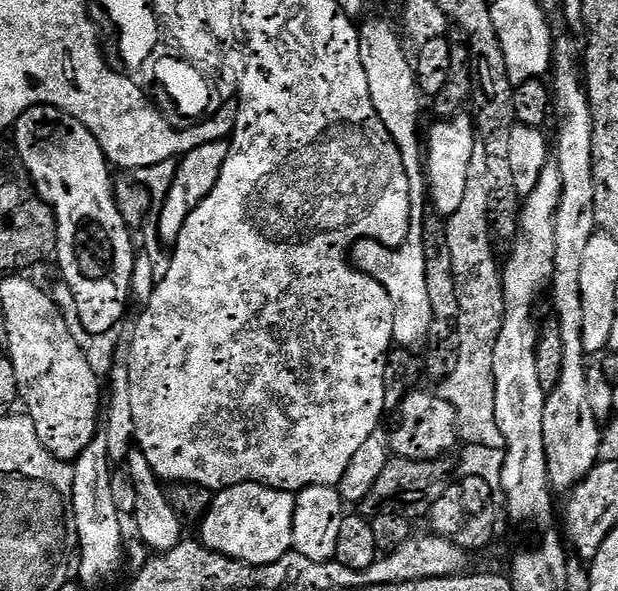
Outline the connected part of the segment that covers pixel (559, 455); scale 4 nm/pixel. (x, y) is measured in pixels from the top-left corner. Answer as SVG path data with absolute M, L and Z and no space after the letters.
M558 50L551 68L551 95L555 107L561 110L561 124L557 127L557 143L555 139L555 166L561 174L561 200L557 206L555 225L555 261L553 262L553 278L551 280L551 296L553 295L553 311L557 314L555 330L562 339L563 369L557 382L552 384L546 394L543 405L543 449L547 457L547 473L550 488L565 487L571 489L579 480L587 475L599 461L601 454L602 424L591 413L591 405L587 401L587 356L583 349L583 305L579 293L579 269L583 265L583 249L587 249L587 241L597 231L595 221L595 185L591 173L591 137L593 122L589 109L589 96L585 94L585 84L579 74L579 63L573 60L569 51Z

